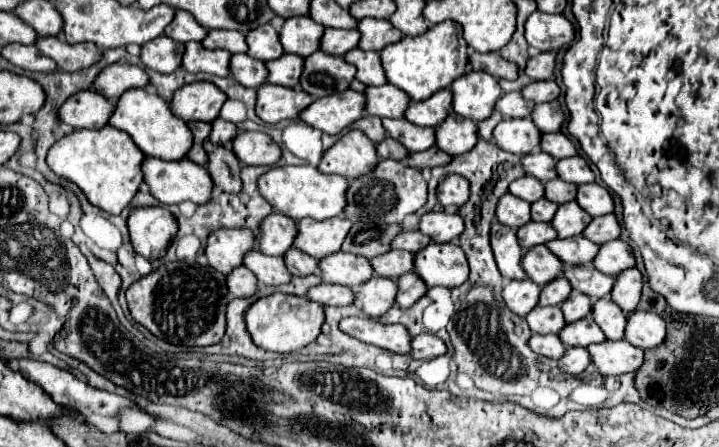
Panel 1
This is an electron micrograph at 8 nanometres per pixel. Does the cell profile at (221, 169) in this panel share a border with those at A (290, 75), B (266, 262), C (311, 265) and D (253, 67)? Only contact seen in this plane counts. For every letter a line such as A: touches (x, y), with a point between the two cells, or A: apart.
A: apart
B: apart
C: apart
D: apart

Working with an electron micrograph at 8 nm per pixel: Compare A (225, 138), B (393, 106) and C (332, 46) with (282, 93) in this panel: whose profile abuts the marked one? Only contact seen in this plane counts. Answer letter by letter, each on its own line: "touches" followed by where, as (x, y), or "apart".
A: apart
B: apart
C: apart

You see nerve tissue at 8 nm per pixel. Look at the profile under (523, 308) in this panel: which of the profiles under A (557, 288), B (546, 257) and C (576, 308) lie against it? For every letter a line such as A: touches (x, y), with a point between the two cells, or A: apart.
A: touches (539, 295)
B: touches (534, 282)
C: apart

